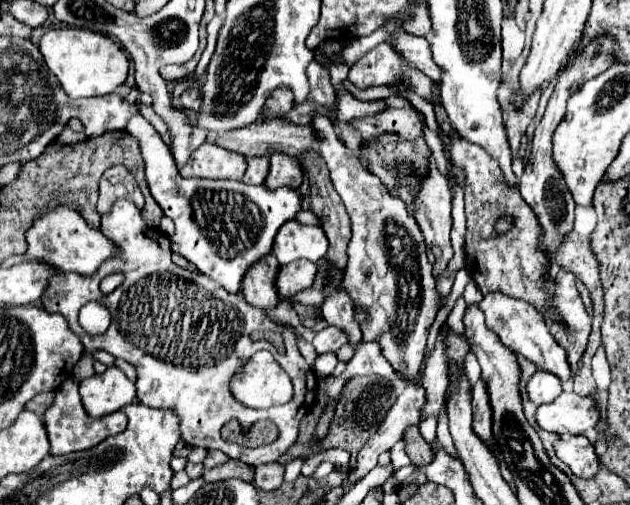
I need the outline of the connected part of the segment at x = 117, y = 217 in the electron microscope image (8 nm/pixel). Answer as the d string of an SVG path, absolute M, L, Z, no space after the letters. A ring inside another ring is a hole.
M117 200L109 212L109 218L107 214L101 218L101 232L111 238L123 254L105 262L93 276L73 272L55 274L41 298L43 308L47 312L59 312L67 318L69 328L83 342L85 354L105 350L115 358L131 362L137 368L137 400L153 408L173 410L179 418L181 440L189 446L221 450L233 460L241 460L249 466L277 462L279 456L283 456L297 440L301 410L307 414L307 408L311 408L317 396L317 380L297 348L297 336L291 330L281 328L287 356L281 356L271 344L265 344L265 350L277 358L279 366L293 380L295 394L293 402L287 404L287 414L267 414L265 410L241 406L241 402L229 392L229 384L245 362L261 350L249 336L259 328L269 328L269 324L277 328L277 324L273 324L265 312L249 306L241 294L227 294L227 290L217 286L211 278L173 264L169 238L159 230L149 228L131 202ZM109 274L123 274L125 280L111 294L103 294L99 290L99 282ZM93 300L103 304L113 316L109 330L99 336L89 336L77 324L79 308ZM231 418L237 418L243 428L249 428L257 420L271 420L279 428L279 436L275 442L259 448L245 448L225 442L221 438L221 428Z

